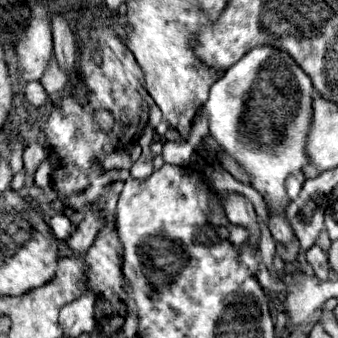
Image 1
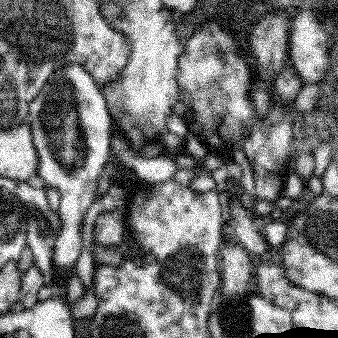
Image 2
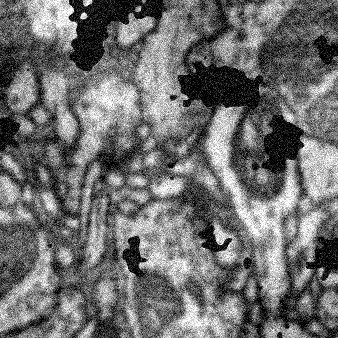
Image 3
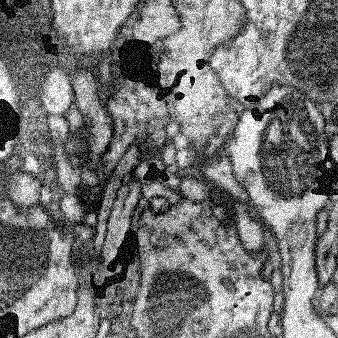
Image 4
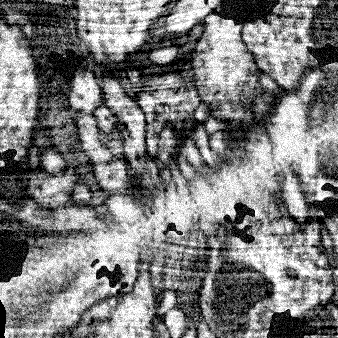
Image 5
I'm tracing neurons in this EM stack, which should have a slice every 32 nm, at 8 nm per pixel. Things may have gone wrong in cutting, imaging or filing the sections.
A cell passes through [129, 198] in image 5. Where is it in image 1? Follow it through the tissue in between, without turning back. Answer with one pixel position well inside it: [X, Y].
[43, 174]

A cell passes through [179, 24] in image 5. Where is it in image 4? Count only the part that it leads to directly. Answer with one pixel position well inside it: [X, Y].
[160, 19]

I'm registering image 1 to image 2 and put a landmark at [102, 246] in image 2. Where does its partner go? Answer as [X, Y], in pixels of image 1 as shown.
[248, 224]

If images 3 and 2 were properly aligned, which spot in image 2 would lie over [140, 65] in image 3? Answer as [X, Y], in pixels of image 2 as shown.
[173, 37]

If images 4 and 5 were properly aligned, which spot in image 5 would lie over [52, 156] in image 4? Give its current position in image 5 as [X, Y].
[82, 152]

